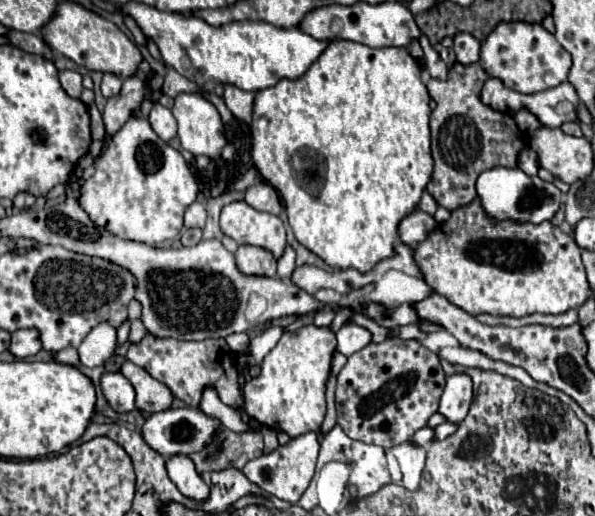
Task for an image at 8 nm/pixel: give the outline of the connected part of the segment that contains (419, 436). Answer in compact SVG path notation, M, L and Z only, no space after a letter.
M424 426L424 428L420 428L416 434L414 434L414 438L412 438L416 444L422 444L422 446L428 446L432 440L434 440L434 430L430 428L430 426Z

